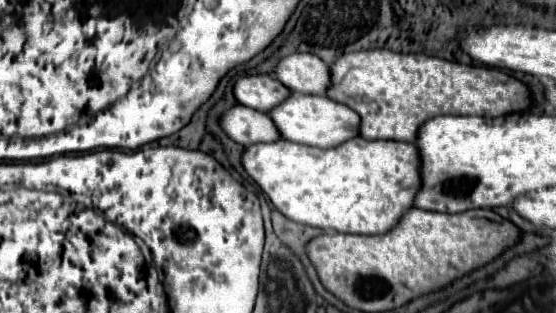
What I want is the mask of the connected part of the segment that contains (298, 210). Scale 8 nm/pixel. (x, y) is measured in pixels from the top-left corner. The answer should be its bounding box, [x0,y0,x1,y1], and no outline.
[241,136,419,234]

